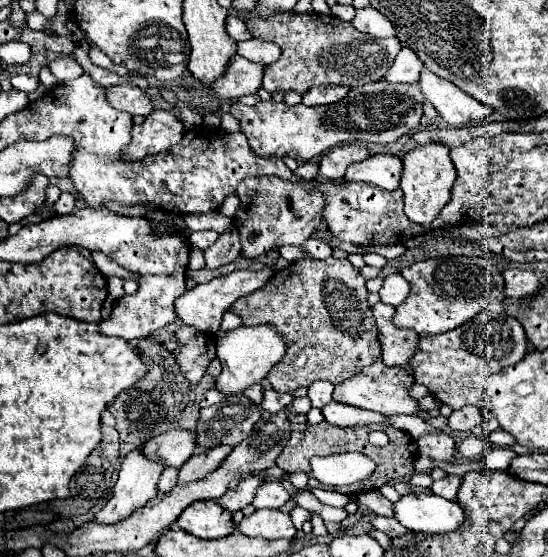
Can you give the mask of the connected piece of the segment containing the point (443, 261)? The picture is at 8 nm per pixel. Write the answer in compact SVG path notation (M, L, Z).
M430 258L424 262L414 262L400 272L412 286L404 304L396 308L392 322L398 328L410 328L424 334L442 334L448 332L468 320L472 320L478 312L488 310L494 302L504 302L504 278L502 272L484 258Z

